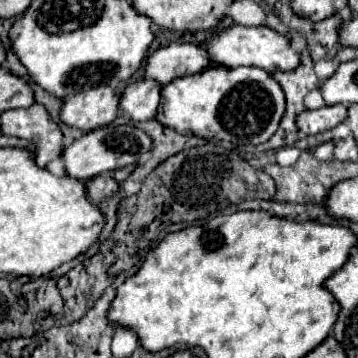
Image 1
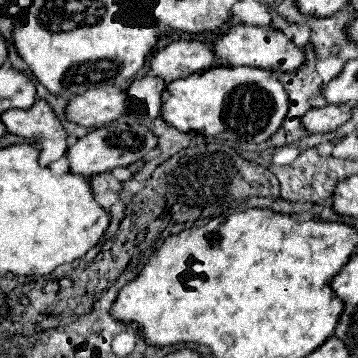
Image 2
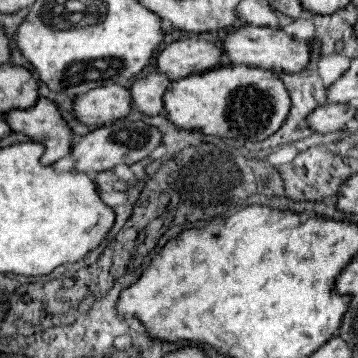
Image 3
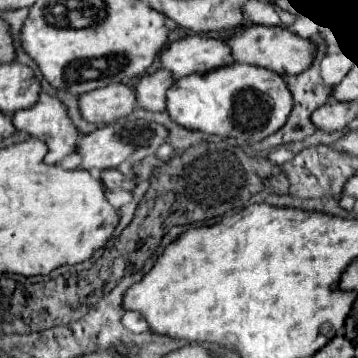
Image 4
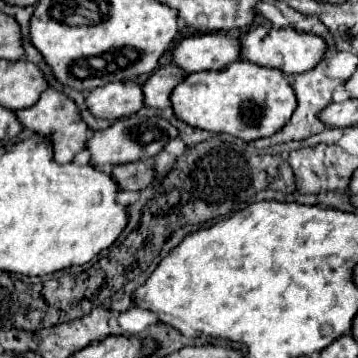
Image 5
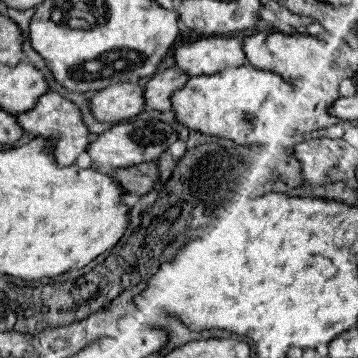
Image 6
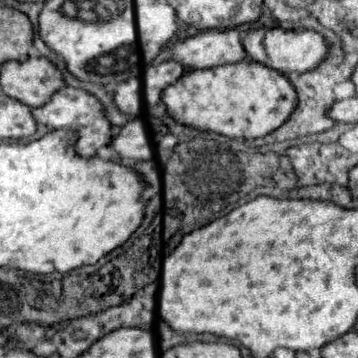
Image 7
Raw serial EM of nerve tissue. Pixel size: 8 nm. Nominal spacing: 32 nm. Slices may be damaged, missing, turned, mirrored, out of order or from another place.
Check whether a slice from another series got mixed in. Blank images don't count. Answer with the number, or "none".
none

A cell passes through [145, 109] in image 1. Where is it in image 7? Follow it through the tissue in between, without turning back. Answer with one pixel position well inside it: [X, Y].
[157, 79]

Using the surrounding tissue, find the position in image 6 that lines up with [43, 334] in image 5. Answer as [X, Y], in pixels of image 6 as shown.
[40, 339]

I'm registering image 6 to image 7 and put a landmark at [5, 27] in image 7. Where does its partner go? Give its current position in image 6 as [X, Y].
[0, 32]

